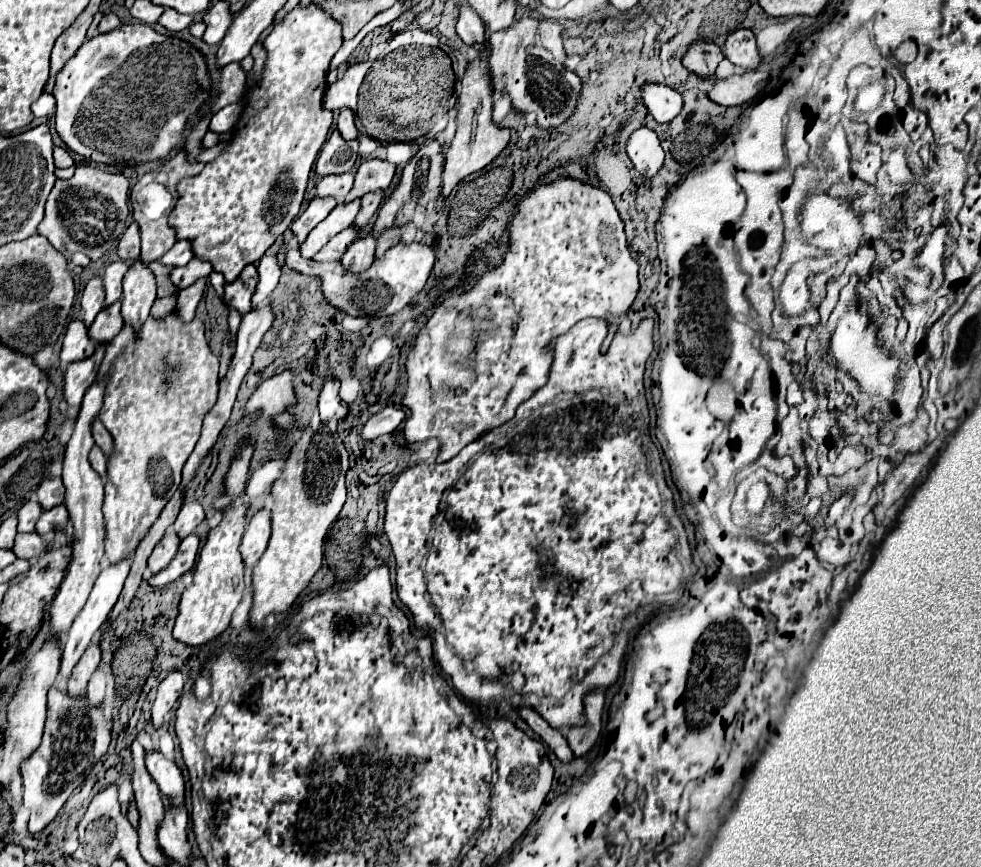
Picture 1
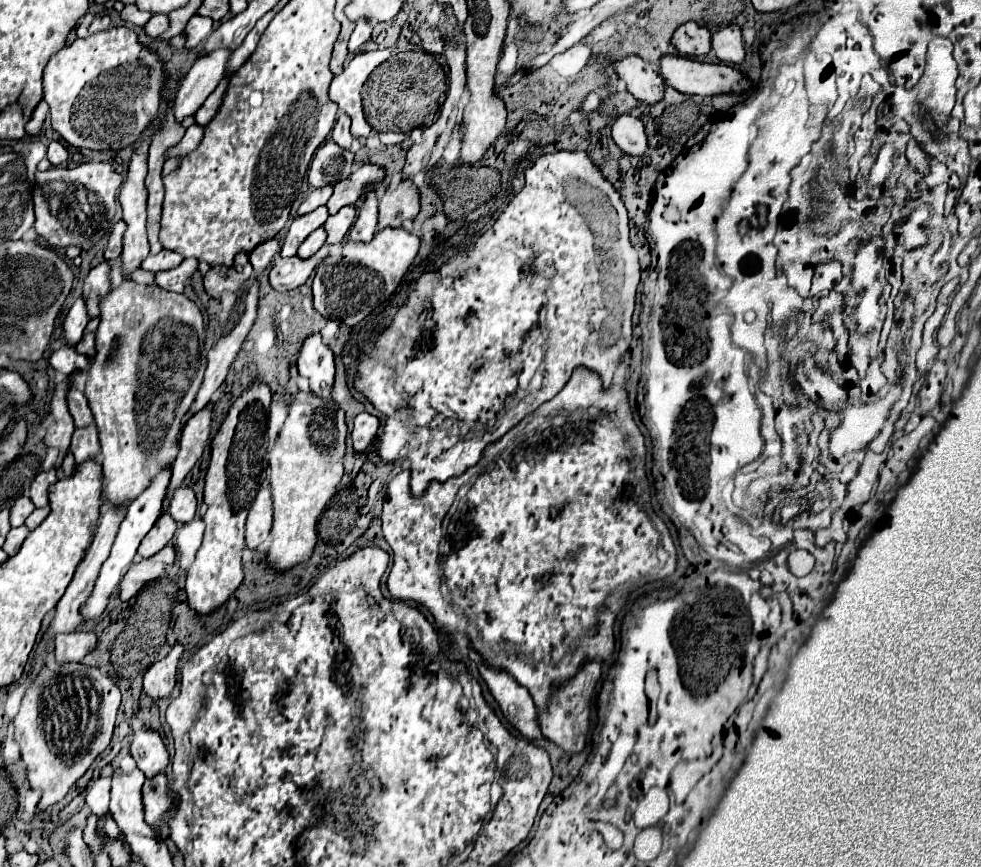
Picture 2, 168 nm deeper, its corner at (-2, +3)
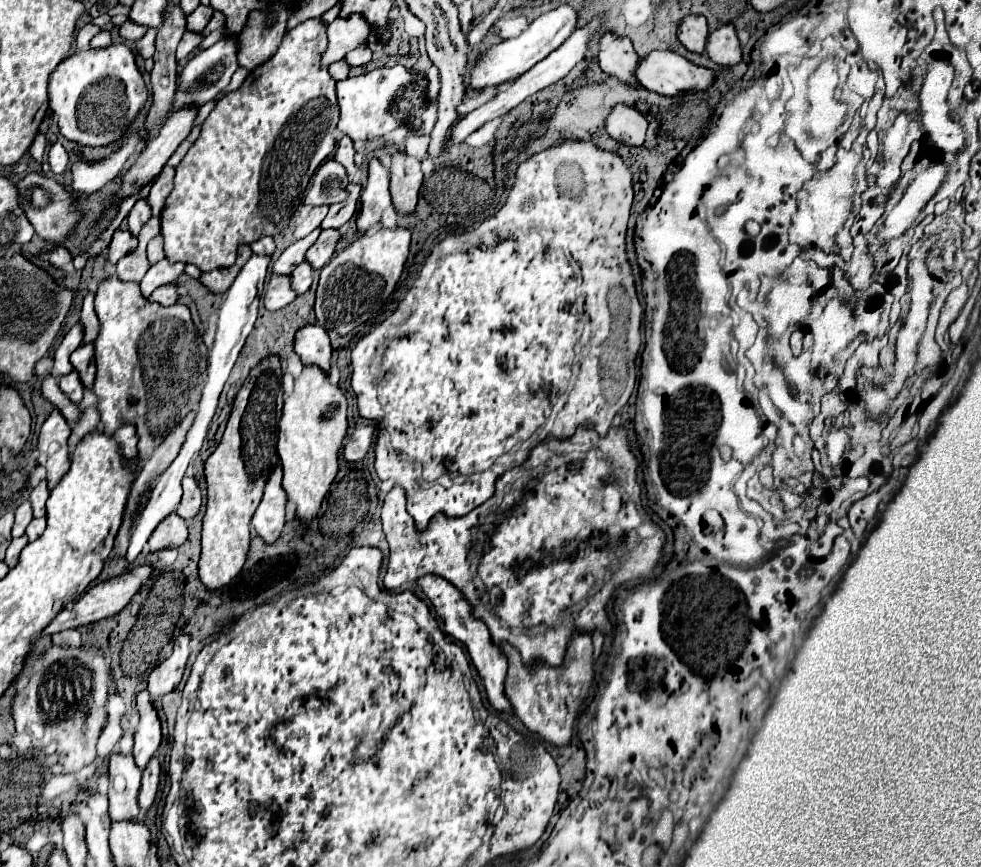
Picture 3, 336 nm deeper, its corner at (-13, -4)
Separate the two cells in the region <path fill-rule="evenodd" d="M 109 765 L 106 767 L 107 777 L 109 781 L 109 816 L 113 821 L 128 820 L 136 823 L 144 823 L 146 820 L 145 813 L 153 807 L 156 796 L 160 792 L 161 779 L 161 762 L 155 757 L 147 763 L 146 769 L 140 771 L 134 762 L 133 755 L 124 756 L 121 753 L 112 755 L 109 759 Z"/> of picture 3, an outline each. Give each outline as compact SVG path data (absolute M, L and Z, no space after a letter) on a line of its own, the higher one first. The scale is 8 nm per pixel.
M119 753L112 755L109 760L105 772L110 778L107 794L110 819L144 823L146 815L140 811L138 804L142 771L136 766L133 755Z
M155 757L147 763L146 769L142 771L142 780L138 796L138 804L142 813L148 813L148 810L153 807L156 796L160 792L161 779L161 762Z

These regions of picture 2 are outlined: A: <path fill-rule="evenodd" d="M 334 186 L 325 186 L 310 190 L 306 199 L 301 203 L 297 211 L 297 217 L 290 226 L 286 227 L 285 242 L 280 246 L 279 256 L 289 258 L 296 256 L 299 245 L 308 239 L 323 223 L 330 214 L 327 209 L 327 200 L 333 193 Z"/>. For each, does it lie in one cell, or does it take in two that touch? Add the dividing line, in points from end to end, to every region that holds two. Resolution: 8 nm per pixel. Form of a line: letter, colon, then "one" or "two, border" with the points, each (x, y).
A: two, border (325, 206), (319, 206), (297, 216)

